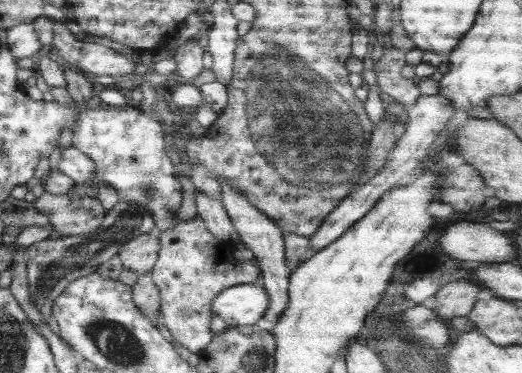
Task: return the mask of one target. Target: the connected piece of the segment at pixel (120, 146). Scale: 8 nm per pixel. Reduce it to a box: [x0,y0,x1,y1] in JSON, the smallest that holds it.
[72,106,183,232]

